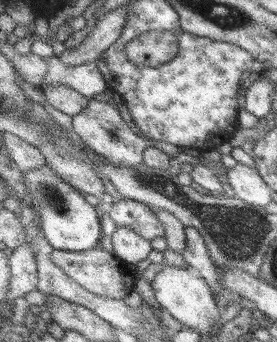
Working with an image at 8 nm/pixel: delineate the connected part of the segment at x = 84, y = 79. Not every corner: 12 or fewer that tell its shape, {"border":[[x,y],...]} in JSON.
{"border":[[59,55],[50,63],[45,84],[64,83],[96,98],[110,80],[99,61],[68,66]]}

